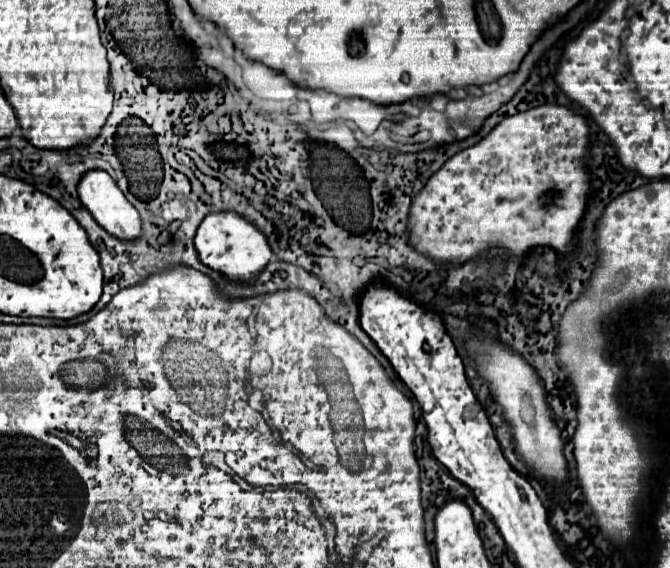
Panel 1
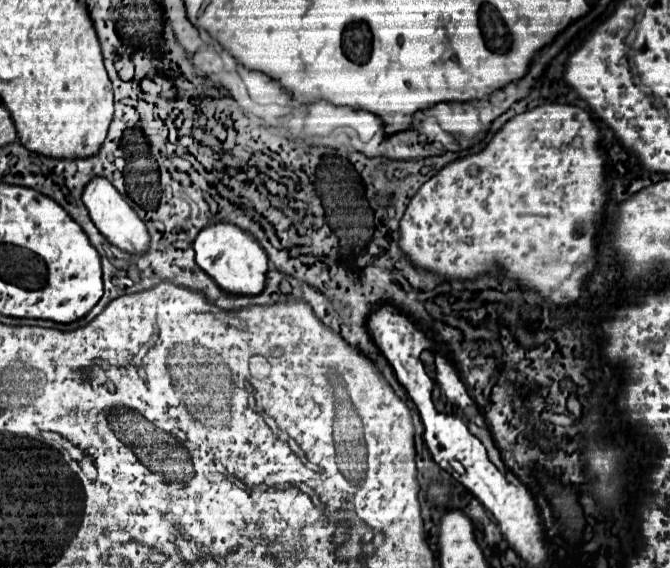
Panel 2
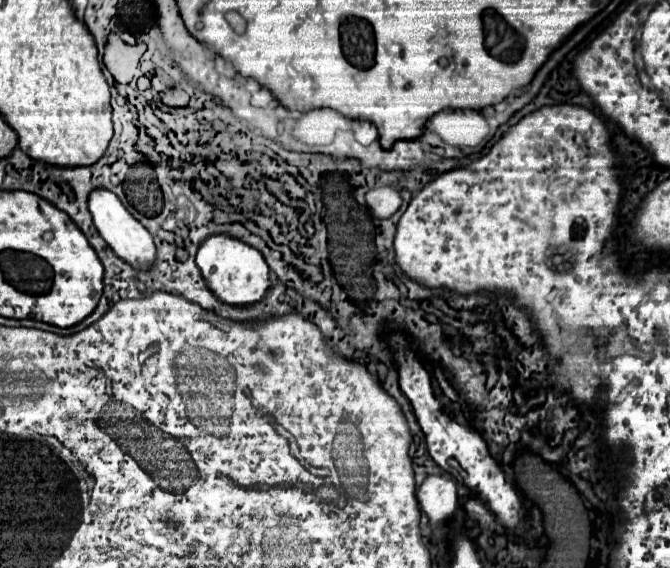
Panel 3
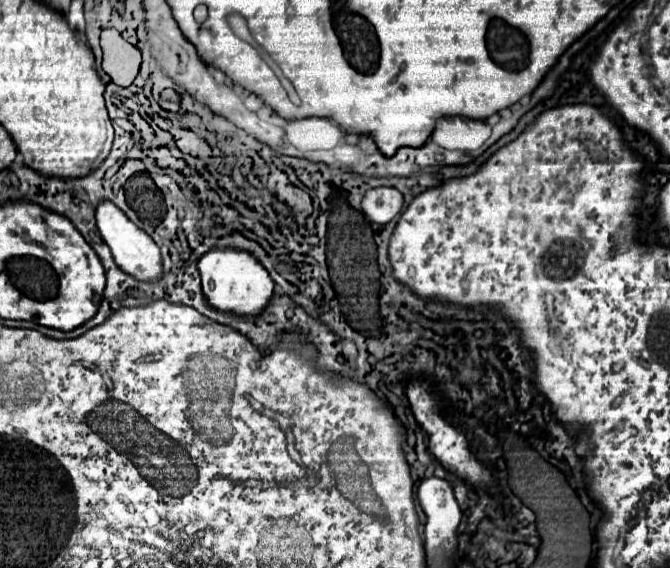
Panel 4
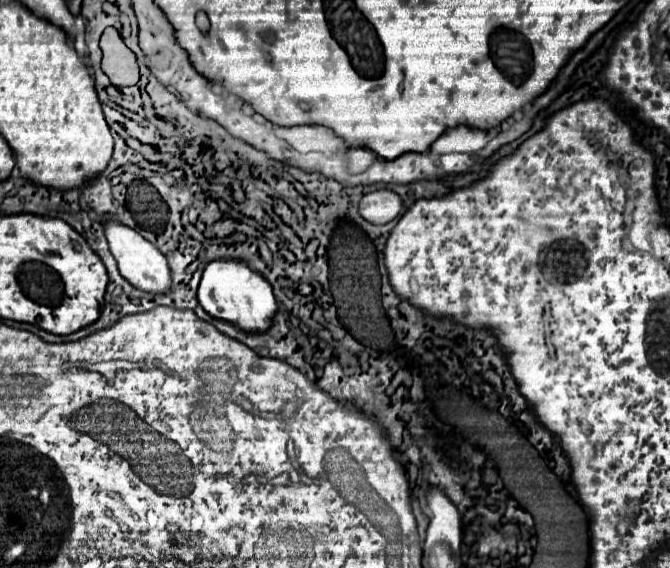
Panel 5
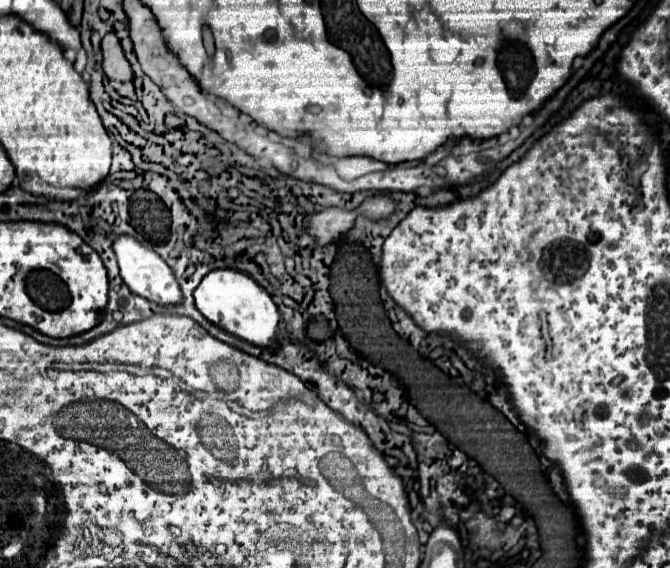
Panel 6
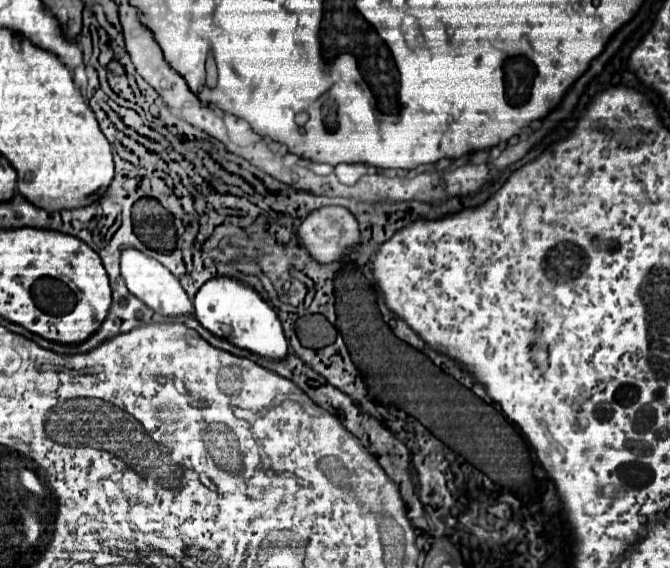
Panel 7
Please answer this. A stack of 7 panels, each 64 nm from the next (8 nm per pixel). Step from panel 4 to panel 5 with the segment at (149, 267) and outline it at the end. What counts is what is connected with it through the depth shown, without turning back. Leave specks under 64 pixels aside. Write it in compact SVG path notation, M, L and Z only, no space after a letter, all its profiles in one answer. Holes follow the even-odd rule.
M106 216L102 222L102 228L104 228L106 240L110 244L110 252L118 262L118 270L126 280L130 280L130 284L134 284L136 288L142 288L146 292L154 292L154 294L170 290L170 270L168 270L166 258L152 242L148 242L134 228L124 226L116 216Z

